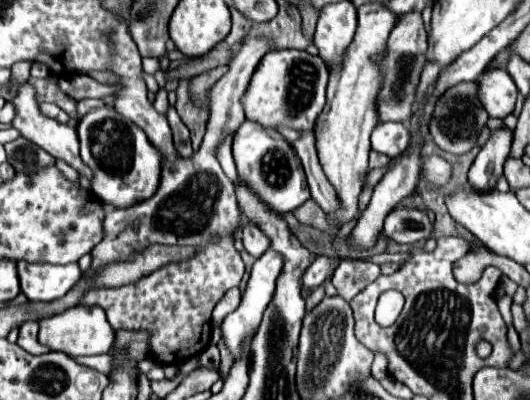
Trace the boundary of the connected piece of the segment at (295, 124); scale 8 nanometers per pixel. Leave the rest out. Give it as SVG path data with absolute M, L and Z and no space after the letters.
M298 49L268 51L254 71L248 91L242 99L246 119L272 129L276 129L276 125L286 125L296 131L312 129L316 117L326 105L326 85L328 67L320 57Z

